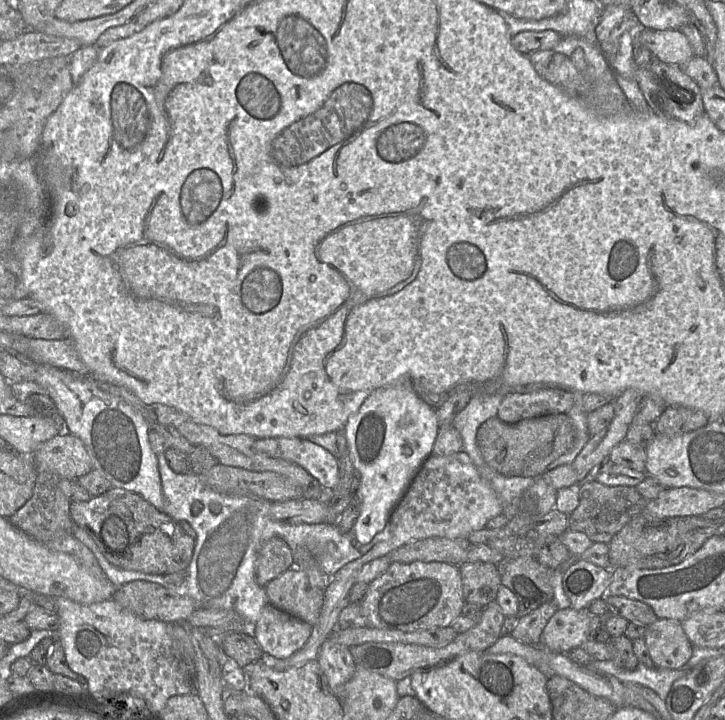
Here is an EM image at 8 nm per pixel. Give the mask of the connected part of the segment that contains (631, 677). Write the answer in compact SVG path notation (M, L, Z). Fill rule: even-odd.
M594 660L592 663L597 663L607 674L615 676L621 682L634 682L650 688L663 700L666 699L674 681L689 671L686 667L681 669L648 668L641 663L638 663L634 670L626 670L612 660Z

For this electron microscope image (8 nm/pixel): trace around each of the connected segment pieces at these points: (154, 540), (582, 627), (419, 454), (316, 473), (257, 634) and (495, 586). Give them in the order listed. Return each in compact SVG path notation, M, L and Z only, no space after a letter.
M111 488L89 501L70 502L69 510L74 525L83 529L118 568L165 575L183 571L191 562L194 538L177 521L134 492Z
M557 610L543 629L540 644L550 652L567 654L589 639L589 620L587 611Z
M404 380L374 391L365 399L359 410L349 417L344 433L359 480L354 499L360 504L360 514L351 533L353 539L356 539L361 546L370 543L374 536L386 527L391 512L405 494L424 461L431 456L439 430L436 409L415 393L409 380Z
M257 439L254 449L301 466L319 481L325 491L332 491L339 483L339 464L336 456L307 439Z
M267 604L262 609L252 635L264 654L283 659L305 646L313 626Z
M464 562L459 569L465 603L474 604L484 609L495 601L501 580L494 564Z

